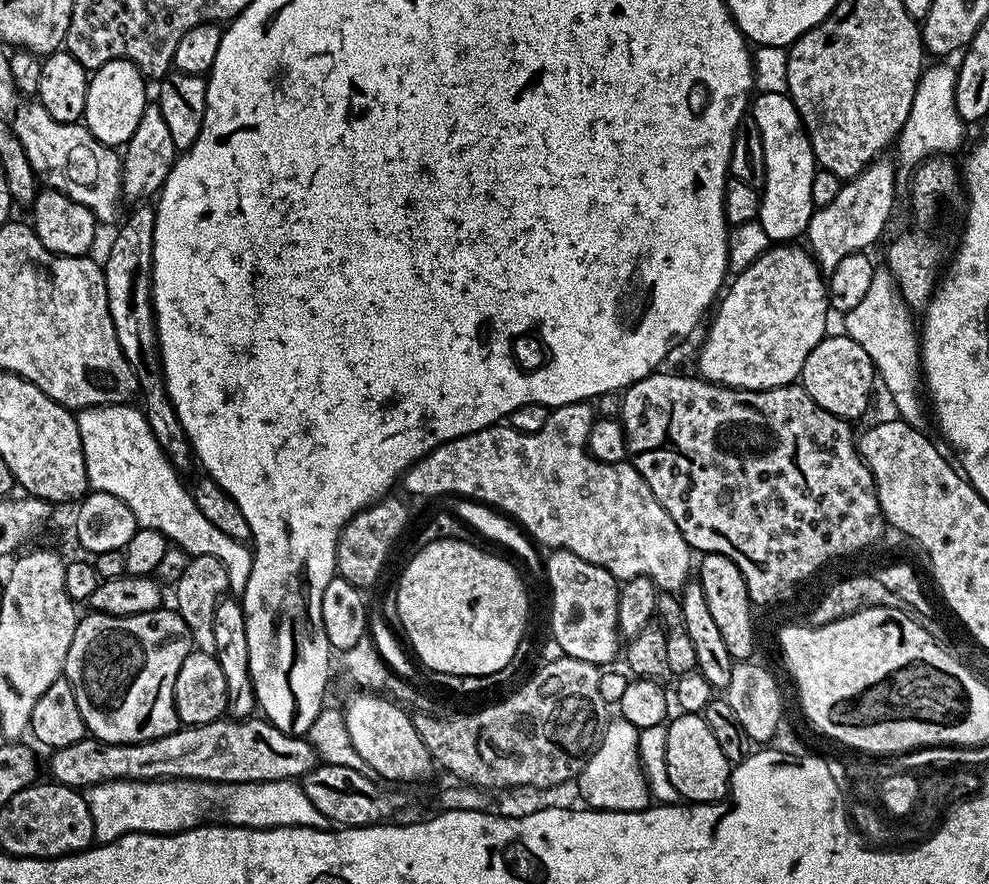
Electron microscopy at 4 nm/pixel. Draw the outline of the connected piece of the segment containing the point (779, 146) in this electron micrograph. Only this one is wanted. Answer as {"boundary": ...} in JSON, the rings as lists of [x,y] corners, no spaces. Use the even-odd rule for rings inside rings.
{"boundary":[[[780,90],[771,91],[762,93],[757,100],[755,97],[750,104],[751,119],[755,120],[758,130],[762,134],[762,150],[766,150],[766,175],[764,175],[758,219],[764,225],[766,234],[770,238],[783,238],[785,241],[792,242],[803,237],[808,231],[808,223],[814,211],[814,205],[810,198],[810,182],[818,170],[818,165],[816,156],[812,153],[812,141],[802,127],[802,121],[792,97]]]}

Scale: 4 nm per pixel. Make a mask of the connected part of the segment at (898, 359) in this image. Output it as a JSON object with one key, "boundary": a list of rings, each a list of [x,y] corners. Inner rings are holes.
{"boundary":[[[877,267],[870,278],[870,290],[866,290],[854,310],[843,313],[842,332],[858,342],[858,346],[862,346],[866,354],[870,354],[870,362],[876,367],[879,383],[884,383],[893,406],[900,411],[897,412],[899,419],[920,426],[923,425],[924,412],[926,416],[926,400],[922,395],[918,328],[917,325],[912,325],[912,313],[913,309],[904,300],[892,273],[887,267]]]}

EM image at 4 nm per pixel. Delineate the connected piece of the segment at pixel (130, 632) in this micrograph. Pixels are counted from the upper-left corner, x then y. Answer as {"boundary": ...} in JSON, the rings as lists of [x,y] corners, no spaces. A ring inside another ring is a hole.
{"boundary":[[[161,606],[154,612],[133,616],[111,616],[93,611],[87,615],[81,615],[76,621],[62,673],[63,679],[68,680],[74,690],[74,698],[78,698],[78,710],[82,710],[85,729],[107,744],[141,744],[175,732],[181,723],[176,717],[174,684],[182,662],[186,662],[188,653],[194,648],[192,635],[180,613]]]}

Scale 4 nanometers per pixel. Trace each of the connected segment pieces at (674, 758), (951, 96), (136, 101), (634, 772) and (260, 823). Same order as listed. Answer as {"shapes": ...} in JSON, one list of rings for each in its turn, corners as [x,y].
{"shapes":[[[[676,714],[667,721],[666,727],[666,774],[670,774],[670,783],[678,790],[680,800],[690,804],[719,804],[728,795],[733,765],[718,746],[703,715]]],[[[948,62],[932,63],[929,63],[920,73],[910,114],[902,126],[900,135],[894,141],[894,149],[896,148],[894,167],[896,182],[900,186],[907,185],[911,181],[913,172],[929,156],[955,153],[955,148],[964,140],[966,122],[958,114],[956,105],[956,68],[948,65]]],[[[111,60],[91,73],[82,123],[95,140],[115,149],[127,145],[134,130],[138,130],[138,122],[145,108],[150,104],[144,83],[144,73],[129,60]]],[[[614,718],[604,728],[603,738],[598,748],[581,770],[576,779],[578,792],[585,804],[593,811],[641,812],[651,805],[652,795],[649,790],[644,768],[640,762],[639,729],[623,718]]],[[[111,780],[83,793],[93,819],[96,844],[109,844],[131,832],[171,834],[203,825],[208,812],[217,812],[223,823],[241,828],[328,828],[330,821],[310,802],[296,780],[267,780],[245,784],[211,784],[205,780]]]]}

